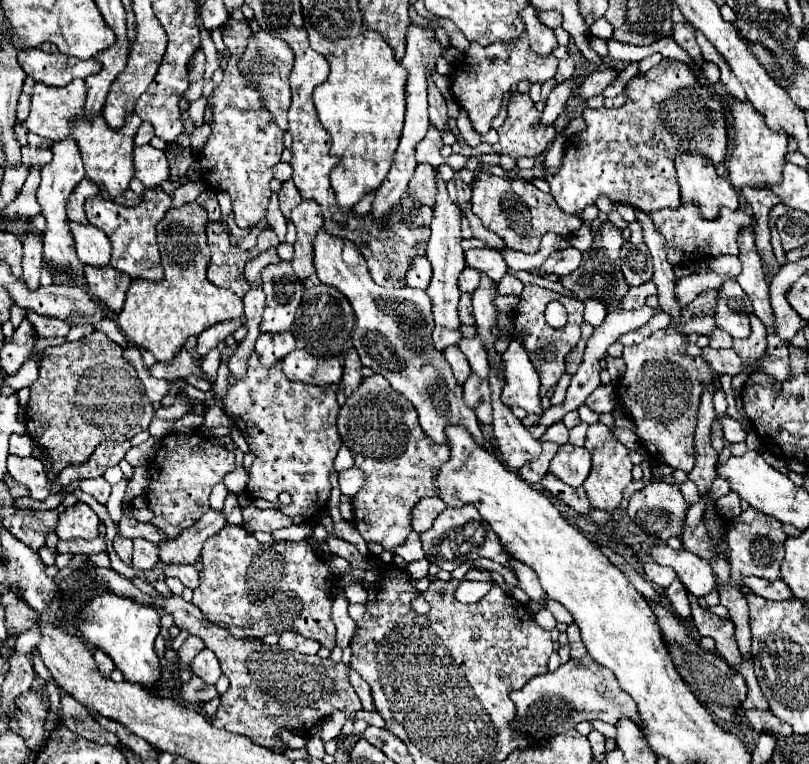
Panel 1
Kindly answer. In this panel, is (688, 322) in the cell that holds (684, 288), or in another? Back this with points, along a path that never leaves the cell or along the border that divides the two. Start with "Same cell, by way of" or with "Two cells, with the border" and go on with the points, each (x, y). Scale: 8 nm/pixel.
Two cells, with the border (682, 308), (685, 307), (685, 305), (691, 303), (691, 301), (694, 301), (696, 299), (696, 296), (699, 296), (704, 290), (719, 288)

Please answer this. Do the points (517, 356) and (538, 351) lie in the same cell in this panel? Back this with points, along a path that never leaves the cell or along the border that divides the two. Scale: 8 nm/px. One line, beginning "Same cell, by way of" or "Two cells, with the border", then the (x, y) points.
Two cells, with the border (522, 337), (524, 348), (527, 349), (529, 359), (540, 379), (539, 395), (542, 398)

